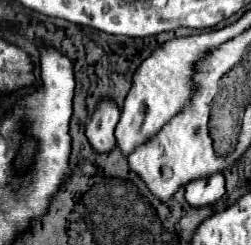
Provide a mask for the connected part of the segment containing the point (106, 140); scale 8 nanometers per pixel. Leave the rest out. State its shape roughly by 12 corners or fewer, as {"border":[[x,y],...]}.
{"border":[[100,99],[86,125],[86,137],[98,153],[116,145],[120,119],[116,101]]}

